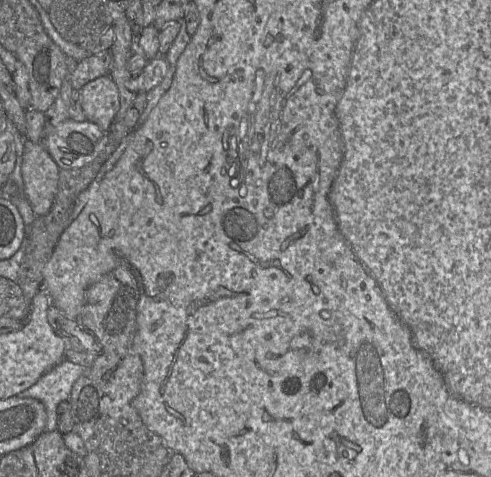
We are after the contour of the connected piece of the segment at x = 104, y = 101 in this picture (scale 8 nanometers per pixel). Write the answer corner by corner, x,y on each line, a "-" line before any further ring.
111,75
88,82
79,92
87,121
96,123
108,133
120,107
118,87

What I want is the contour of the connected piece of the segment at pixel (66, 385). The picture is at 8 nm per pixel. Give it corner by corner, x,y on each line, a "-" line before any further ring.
63,359
33,386
17,395
34,398
43,403
47,413
45,432
58,430
57,407
61,402
69,399
74,383
85,369
81,365

